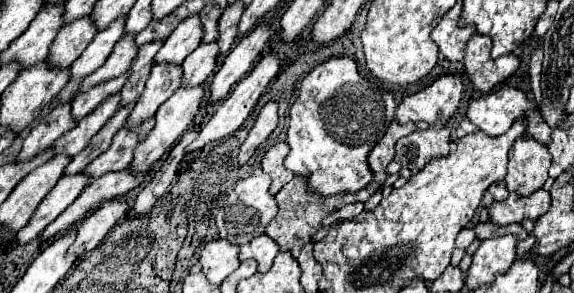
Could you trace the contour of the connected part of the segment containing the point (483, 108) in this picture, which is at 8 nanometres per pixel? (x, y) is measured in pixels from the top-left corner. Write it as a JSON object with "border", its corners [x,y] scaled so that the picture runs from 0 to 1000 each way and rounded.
{"border":[[[876,294],[869,307],[859,307],[852,314],[848,328],[838,328],[831,341],[824,341],[814,369],[814,403],[838,444],[845,451],[848,464],[873,464],[880,457],[897,410],[915,410],[915,471],[929,471],[943,491],[956,491],[956,464],[960,464],[960,437],[949,430],[949,410],[943,403],[943,375],[932,369],[932,355],[901,300],[890,300],[890,294]]]}

